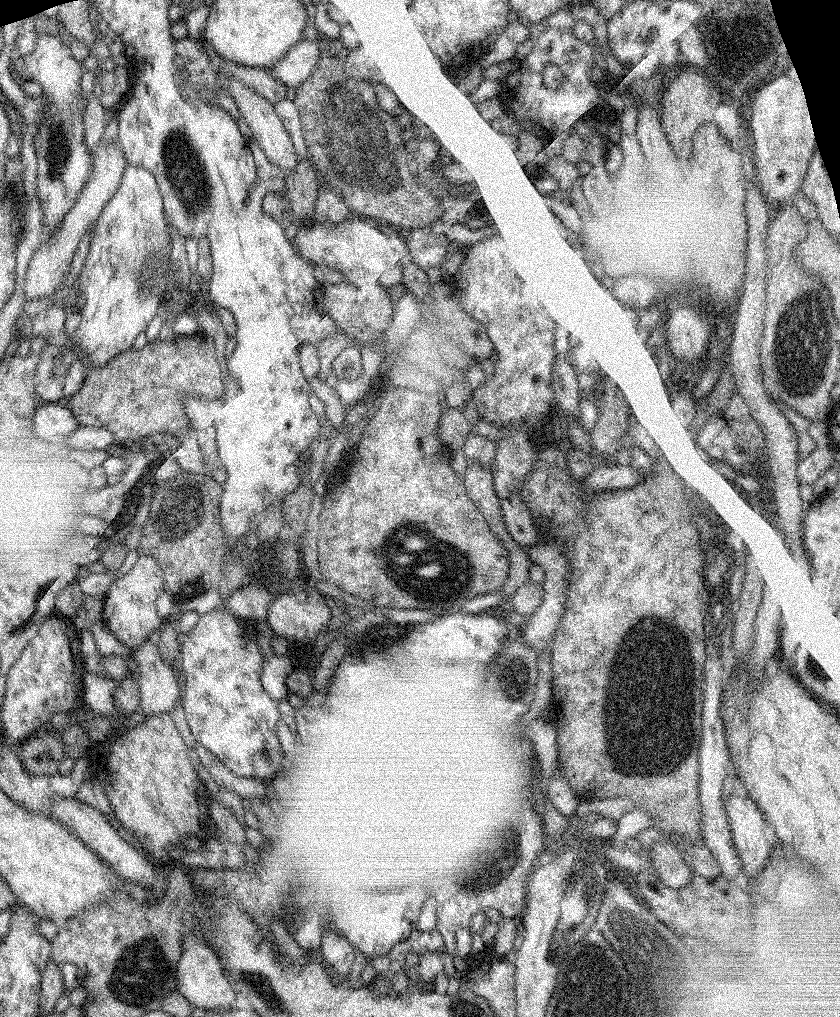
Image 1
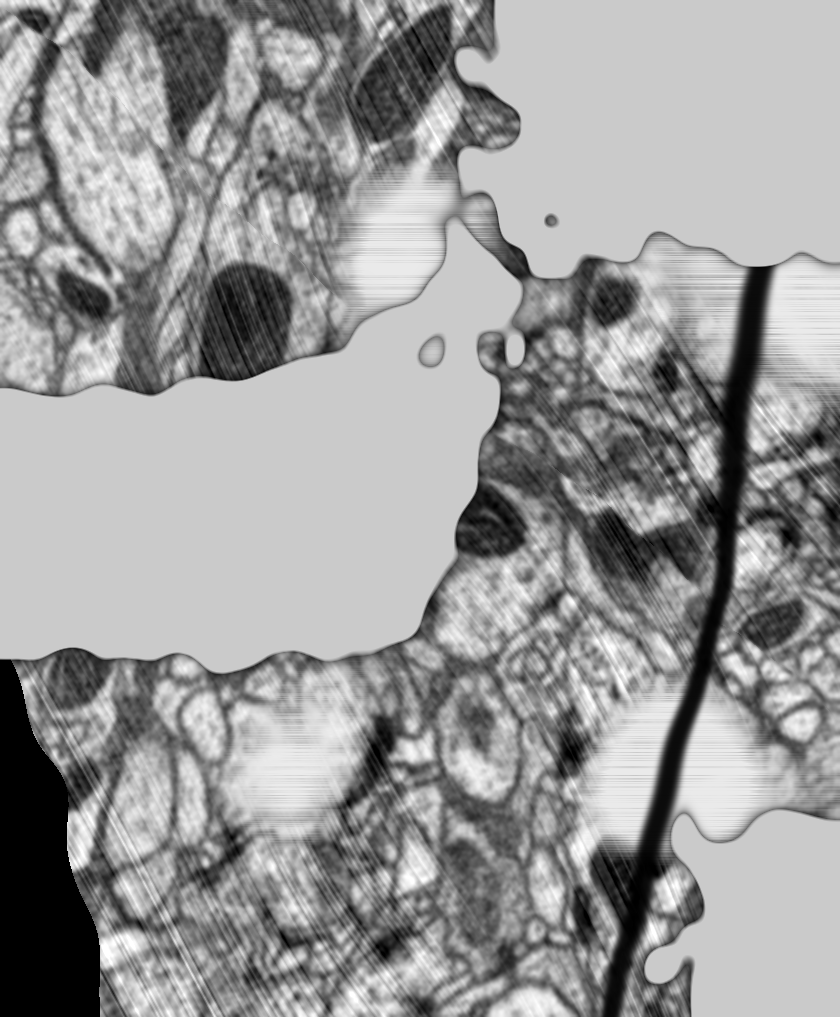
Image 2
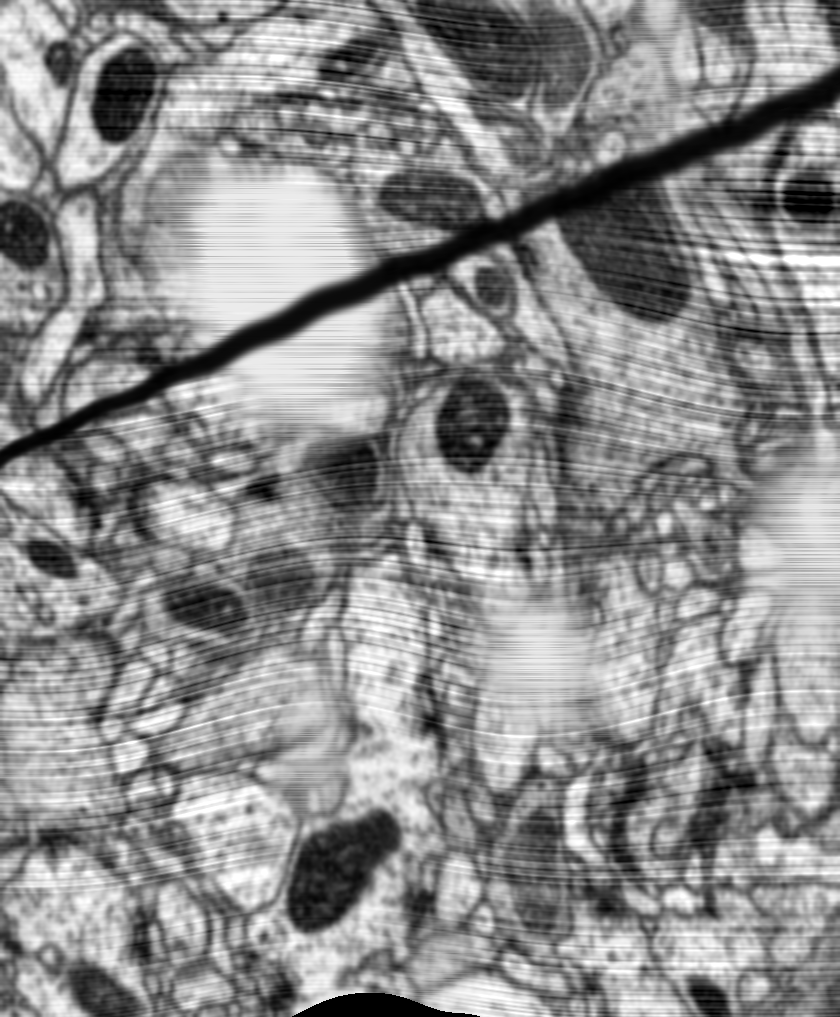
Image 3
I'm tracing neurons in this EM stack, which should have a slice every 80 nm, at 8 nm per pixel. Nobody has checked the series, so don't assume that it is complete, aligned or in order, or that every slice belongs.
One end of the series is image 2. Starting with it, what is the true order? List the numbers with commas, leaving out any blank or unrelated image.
2, 3, 1

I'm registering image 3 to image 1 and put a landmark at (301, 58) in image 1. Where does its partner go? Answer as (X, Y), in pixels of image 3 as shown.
(522, 976)

